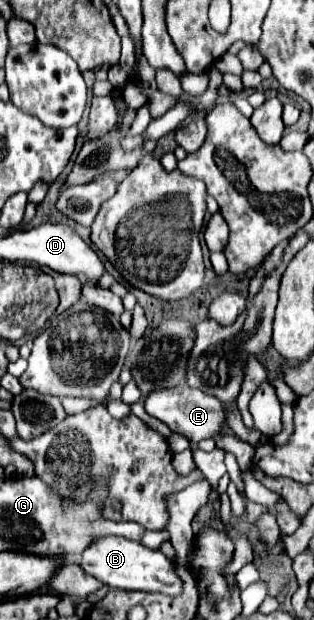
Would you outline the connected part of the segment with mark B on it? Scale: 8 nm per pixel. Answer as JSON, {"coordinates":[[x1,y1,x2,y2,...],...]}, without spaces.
{"coordinates":[[99,537,89,543,83,551,81,569,87,575,93,575,97,581,115,587,115,589,133,589,133,591,159,591,167,595,181,593,181,581,177,579,171,561,157,549,147,549,137,541,127,541,125,537]]}

